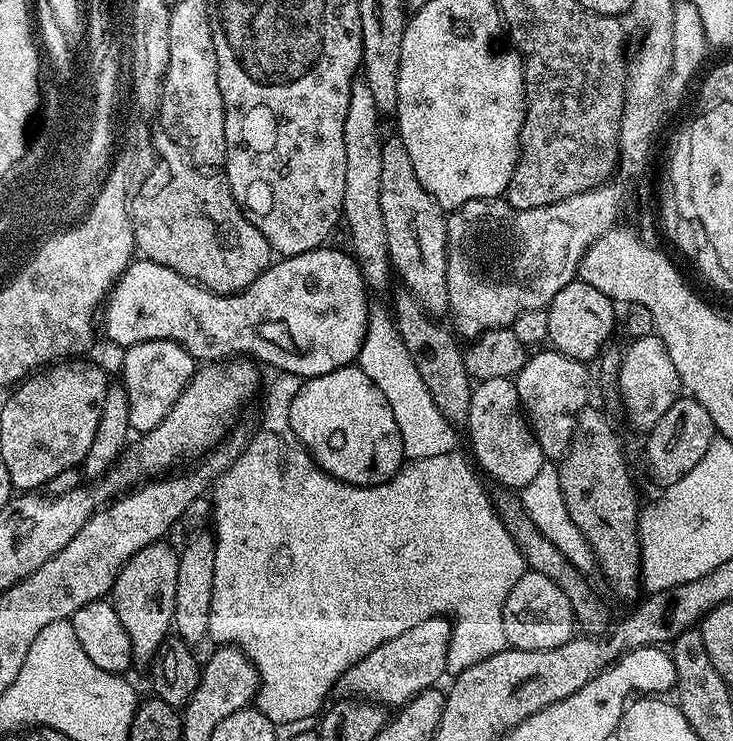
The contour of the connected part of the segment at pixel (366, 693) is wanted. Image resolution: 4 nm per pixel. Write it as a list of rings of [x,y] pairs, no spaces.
[[[445,617],[426,618],[426,622],[410,626],[410,630],[398,634],[398,638],[390,638],[390,642],[382,642],[378,650],[370,650],[366,658],[350,666],[340,679],[339,691],[344,691],[345,697],[363,697],[365,701],[381,706],[403,706],[422,690],[437,687],[440,679],[446,676],[451,637],[452,625]]]

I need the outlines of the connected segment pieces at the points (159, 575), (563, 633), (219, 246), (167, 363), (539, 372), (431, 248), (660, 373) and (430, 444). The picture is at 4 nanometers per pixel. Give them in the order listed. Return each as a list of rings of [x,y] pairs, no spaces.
[[[157,542],[138,550],[126,566],[118,574],[114,582],[110,599],[114,610],[118,610],[118,619],[126,626],[126,634],[130,638],[133,661],[151,661],[156,655],[158,646],[173,631],[174,594],[178,586],[177,549],[171,548],[168,542]]]
[[[525,571],[522,578],[510,590],[506,606],[502,610],[502,626],[506,630],[509,645],[527,652],[550,650],[565,644],[577,631],[577,622],[573,616],[566,594],[542,573]]]
[[[160,130],[160,133],[156,137],[152,136],[150,141],[151,146],[154,148],[152,159],[150,159],[152,167],[151,171],[144,174],[141,178],[143,187],[139,187],[135,195],[135,215],[132,217],[136,252],[143,259],[158,262],[158,266],[166,266],[170,270],[182,274],[187,280],[193,280],[195,284],[201,284],[203,288],[208,288],[212,292],[217,292],[223,296],[246,290],[246,286],[250,286],[254,282],[254,278],[258,278],[258,274],[265,272],[274,263],[274,253],[271,246],[268,245],[267,238],[262,234],[262,230],[258,230],[258,226],[254,226],[248,220],[248,213],[237,204],[234,194],[228,185],[227,175],[221,174],[216,170],[205,170],[193,164],[192,157],[185,154],[184,147],[177,140],[172,139],[167,131]]]
[[[151,340],[141,344],[129,344],[124,356],[122,383],[130,404],[130,429],[143,434],[154,430],[170,414],[174,402],[186,390],[190,378],[195,374],[198,361],[178,342],[173,340]]]
[[[536,350],[529,355],[522,370],[514,377],[514,383],[521,409],[542,454],[549,461],[559,462],[568,453],[572,441],[573,414],[589,403],[588,372],[584,369],[587,368],[585,361],[563,356],[555,350],[540,351],[544,350]]]
[[[396,134],[389,135],[382,146],[382,218],[386,222],[388,258],[400,284],[431,317],[447,317],[450,294],[446,286],[446,212],[418,182],[414,162],[410,162],[410,154],[406,154],[406,146]]]
[[[653,334],[640,339],[633,339],[628,345],[630,345],[629,348],[627,349],[625,347],[622,352],[620,368],[617,372],[616,386],[620,388],[622,402],[631,422],[638,428],[650,430],[657,424],[658,419],[666,414],[670,406],[681,397],[680,379],[674,367],[674,362],[670,359],[669,351],[666,350],[665,343],[662,342],[660,336]]]
[[[373,307],[368,314],[368,329],[360,347],[358,367],[386,394],[390,410],[394,410],[394,422],[398,422],[398,434],[402,434],[402,446],[408,460],[430,458],[434,454],[446,454],[457,447],[457,431],[434,404],[426,383],[418,374],[418,369],[411,361],[406,346],[396,328],[393,313],[386,307]]]

